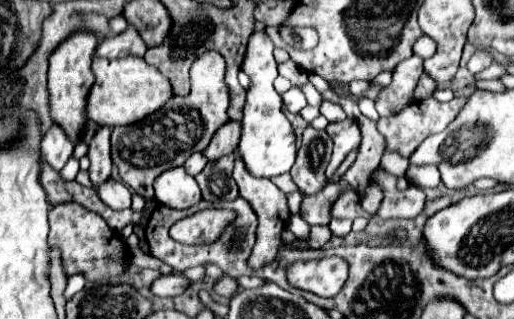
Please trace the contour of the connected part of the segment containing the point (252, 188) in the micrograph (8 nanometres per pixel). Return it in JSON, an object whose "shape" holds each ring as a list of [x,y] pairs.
{"shape":[[[235,151],[235,171],[233,171],[233,179],[235,179],[237,185],[239,185],[239,195],[245,197],[245,199],[253,205],[253,211],[255,211],[257,217],[259,217],[257,243],[255,243],[255,249],[253,249],[253,253],[251,253],[251,257],[249,257],[249,267],[255,267],[255,269],[257,269],[257,267],[267,265],[269,261],[273,261],[275,255],[277,255],[277,249],[279,249],[279,245],[281,245],[281,231],[287,227],[287,221],[289,221],[287,197],[285,197],[285,193],[283,193],[277,185],[271,183],[271,179],[253,177],[253,175],[247,171],[247,167],[245,167],[245,163],[243,163],[241,155],[239,155],[239,151]]]}

